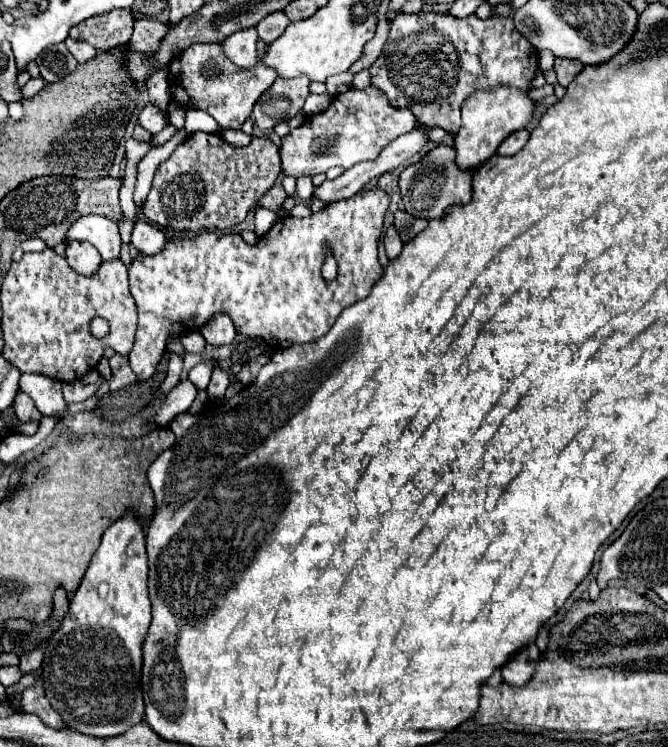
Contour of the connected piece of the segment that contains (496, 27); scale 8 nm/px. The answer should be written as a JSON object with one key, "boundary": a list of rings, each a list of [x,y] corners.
{"boundary":[[[399,13],[391,23],[389,39],[379,55],[379,59],[369,69],[371,85],[381,89],[393,107],[409,109],[417,123],[427,127],[441,127],[447,133],[457,133],[461,123],[463,101],[479,89],[493,89],[497,85],[513,85],[529,89],[537,71],[537,49],[515,29],[509,17],[489,17],[479,19],[469,15],[465,19],[453,17],[449,13]]]}

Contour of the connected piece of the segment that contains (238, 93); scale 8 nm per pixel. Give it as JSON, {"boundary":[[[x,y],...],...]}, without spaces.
{"boundary":[[[217,43],[191,45],[179,53],[171,65],[171,95],[185,107],[197,107],[207,111],[223,129],[239,129],[247,117],[251,117],[255,101],[277,79],[277,71],[259,61],[259,67],[243,69],[231,63]]]}

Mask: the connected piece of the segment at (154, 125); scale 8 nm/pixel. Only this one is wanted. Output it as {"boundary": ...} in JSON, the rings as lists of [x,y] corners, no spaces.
{"boundary":[[[149,103],[139,113],[139,125],[155,135],[155,133],[159,133],[167,125],[167,119],[165,119],[165,113],[155,103]]]}

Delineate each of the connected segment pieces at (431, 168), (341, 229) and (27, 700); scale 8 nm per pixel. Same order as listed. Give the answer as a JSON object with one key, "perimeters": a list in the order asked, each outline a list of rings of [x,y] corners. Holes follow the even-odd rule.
{"perimeters":[[[[439,143],[419,163],[407,165],[401,171],[399,191],[407,213],[423,219],[435,219],[445,215],[445,209],[453,203],[469,203],[473,193],[471,181],[473,181],[473,171],[461,171],[455,163],[455,147]]],[[[379,187],[361,189],[353,197],[329,203],[319,213],[311,213],[309,217],[297,219],[287,215],[277,219],[257,245],[247,245],[237,233],[203,231],[193,239],[167,241],[161,255],[139,255],[129,267],[129,291],[139,309],[137,335],[129,353],[129,365],[137,379],[149,379],[155,373],[171,335],[197,331],[219,311],[231,315],[237,333],[263,339],[273,351],[295,343],[317,341],[333,327],[345,307],[367,297],[377,279],[381,279],[383,267],[377,261],[377,245],[383,233],[389,201],[389,195]],[[325,249],[329,249],[337,261],[337,277],[331,281],[321,275]]],[[[41,679],[23,693],[23,701],[21,703],[23,703],[23,711],[25,713],[35,713],[49,727],[57,727],[57,729],[65,727],[61,723],[61,717],[57,715],[57,711],[53,711],[53,707],[49,707],[49,701],[45,699],[45,691],[43,691]]]]}

